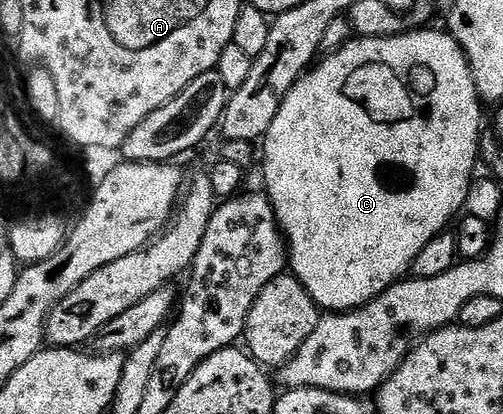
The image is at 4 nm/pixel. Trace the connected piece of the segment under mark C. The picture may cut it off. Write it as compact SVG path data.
M424 26L419 30L405 30L398 36L391 36L390 38L366 38L365 36L353 38L348 41L346 46L342 46L336 52L329 52L313 67L311 70L304 73L303 76L297 80L296 85L290 90L290 94L286 94L286 98L282 102L282 106L278 110L278 114L274 118L274 122L270 122L270 130L265 134L262 141L262 164L264 160L264 184L266 195L269 202L274 206L276 211L276 221L280 224L280 231L284 233L284 239L288 245L290 253L290 272L296 279L302 282L302 286L310 294L310 298L314 298L314 302L328 314L335 314L338 312L349 312L355 308L361 308L364 304L369 304L374 298L388 289L391 284L395 284L407 277L412 271L412 263L414 258L418 258L418 254L422 254L422 250L435 236L440 235L445 231L461 215L464 203L468 197L468 187L471 186L474 179L472 171L476 168L476 160L478 164L478 157L482 152L482 135L480 136L480 107L482 101L478 90L474 86L474 74L470 74L470 66L466 54L462 50L462 46L458 43L452 35L446 30L440 32L431 32L431 27Z

